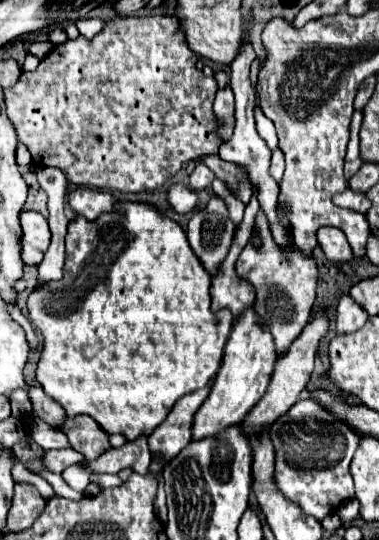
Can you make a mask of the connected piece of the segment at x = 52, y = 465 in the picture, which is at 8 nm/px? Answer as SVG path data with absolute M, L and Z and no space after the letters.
M50 449L50 451L44 453L44 459L42 459L44 467L46 467L48 471L52 471L52 473L58 473L58 475L60 475L68 465L82 463L82 461L84 461L84 457L82 457L78 451L74 451L74 449Z

